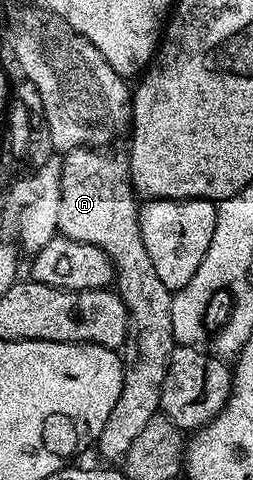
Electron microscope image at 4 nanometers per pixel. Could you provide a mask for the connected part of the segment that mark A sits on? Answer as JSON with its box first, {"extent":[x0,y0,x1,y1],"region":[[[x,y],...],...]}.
{"extent":[58,148,176,462],"region":[[[73,148],[62,156],[58,231],[76,242],[88,242],[88,246],[96,246],[104,250],[104,254],[108,254],[114,264],[117,294],[130,315],[130,335],[124,345],[124,382],[120,398],[112,408],[108,422],[104,422],[104,430],[96,441],[96,449],[98,448],[106,462],[118,462],[126,457],[140,430],[144,430],[144,426],[148,426],[148,422],[152,422],[152,418],[159,415],[160,394],[170,356],[176,347],[172,334],[172,293],[168,286],[164,286],[164,282],[160,282],[160,274],[156,274],[156,269],[152,267],[152,258],[148,258],[148,250],[142,245],[142,226],[138,222],[139,207],[134,186],[130,182],[130,169],[123,157],[121,160],[120,157],[113,156],[110,150],[100,148]]]}

